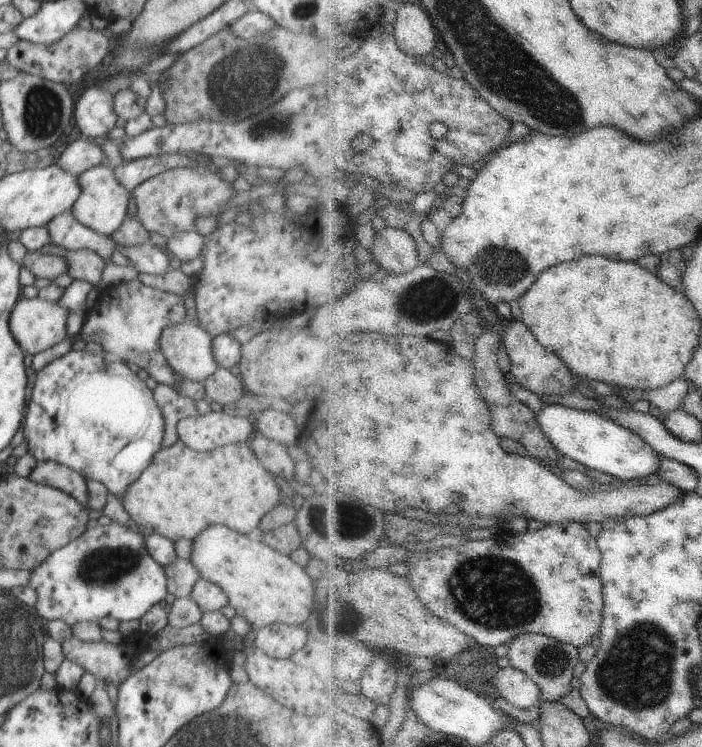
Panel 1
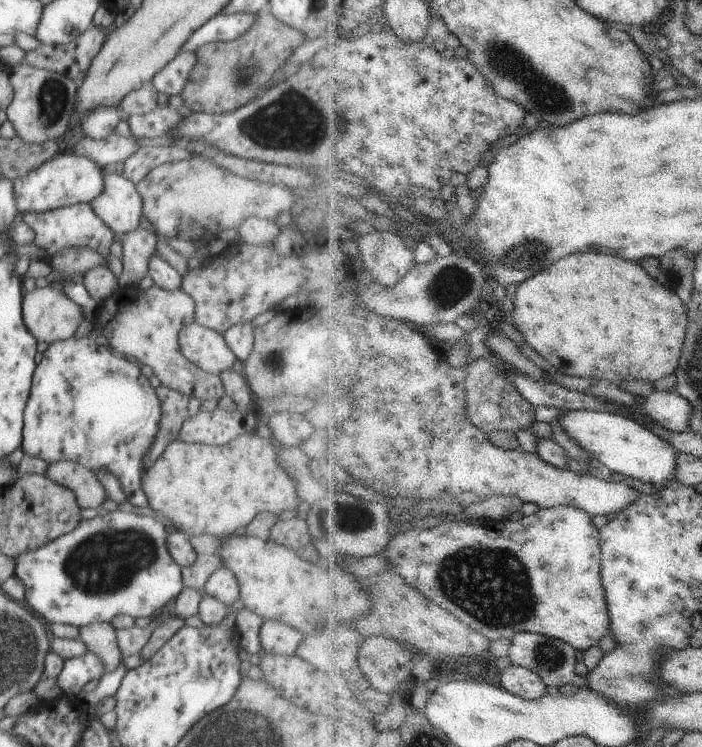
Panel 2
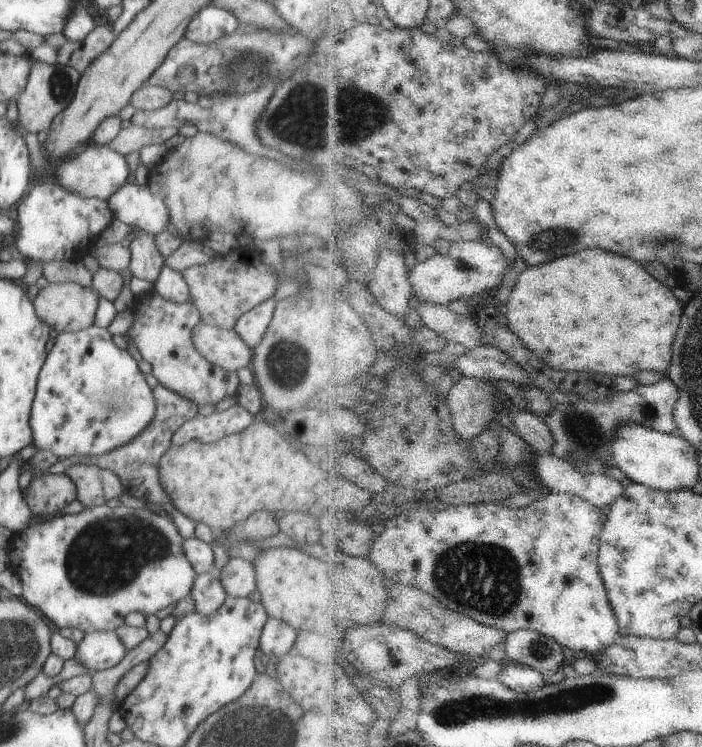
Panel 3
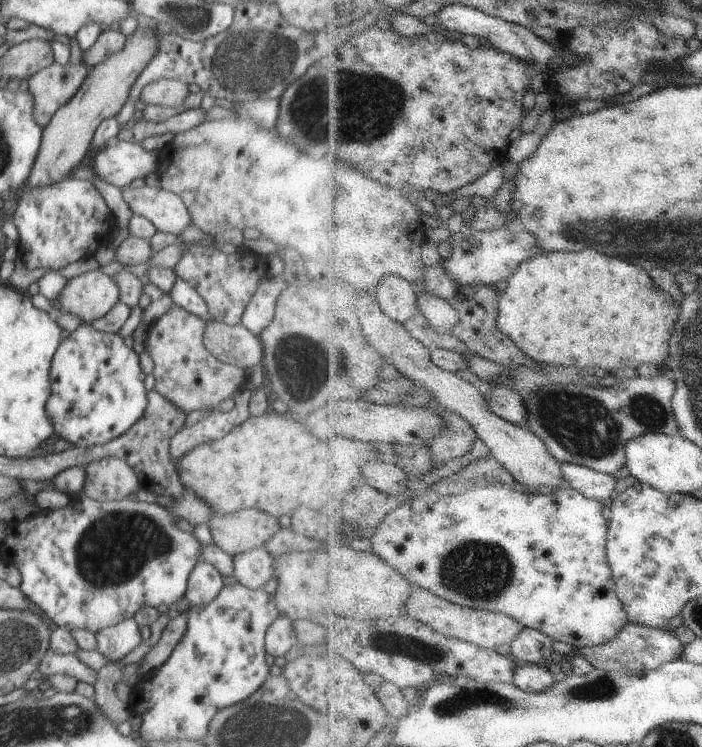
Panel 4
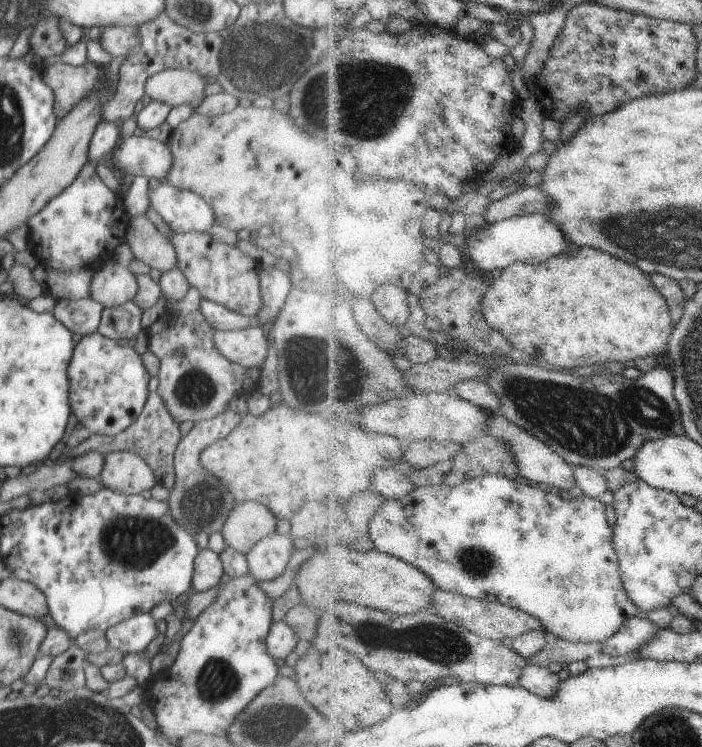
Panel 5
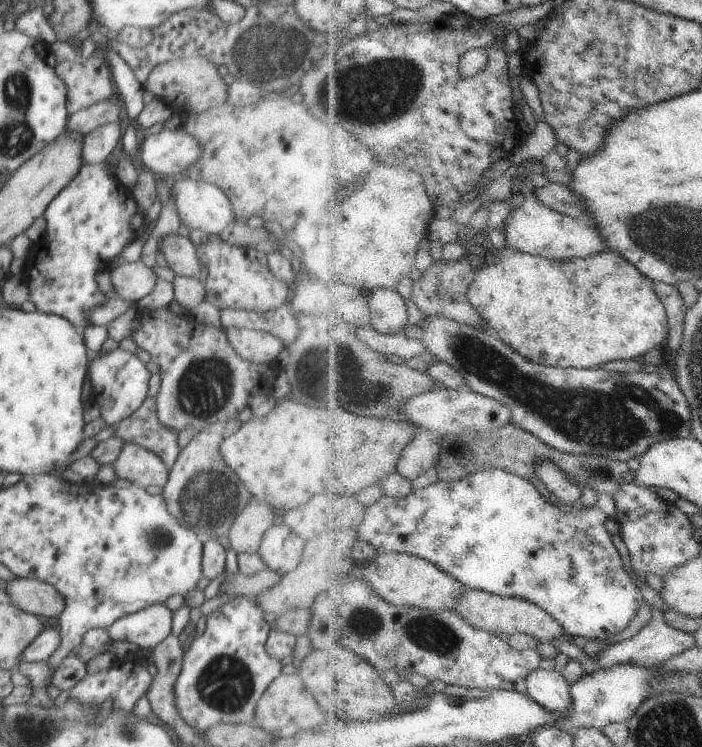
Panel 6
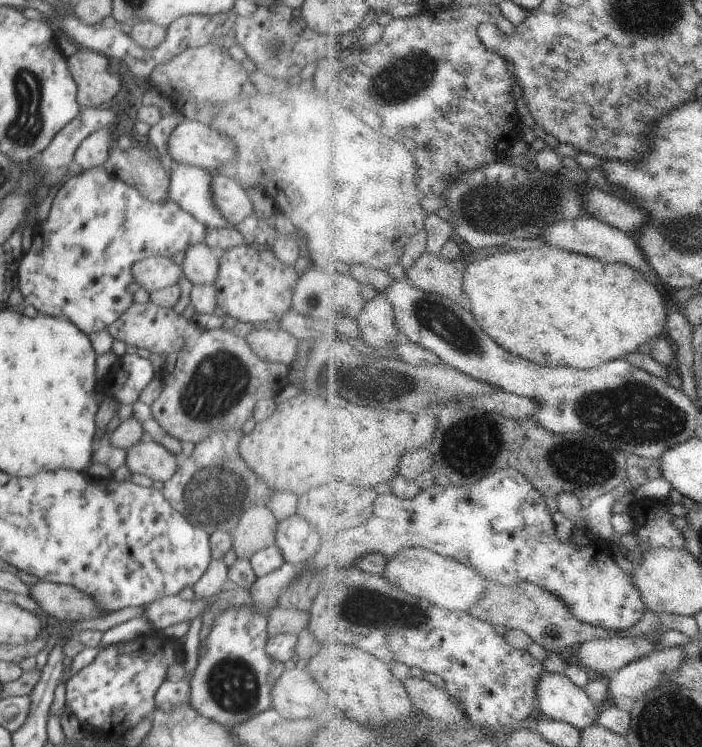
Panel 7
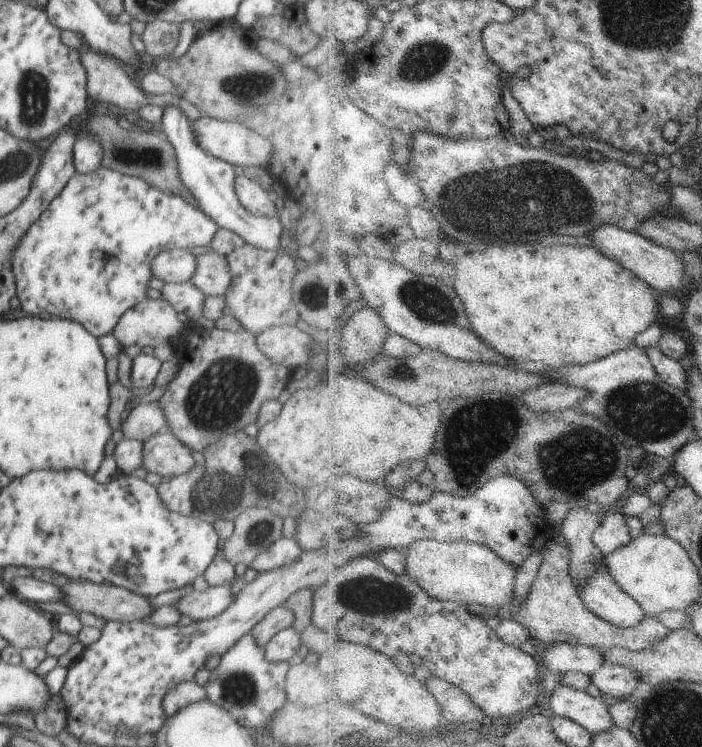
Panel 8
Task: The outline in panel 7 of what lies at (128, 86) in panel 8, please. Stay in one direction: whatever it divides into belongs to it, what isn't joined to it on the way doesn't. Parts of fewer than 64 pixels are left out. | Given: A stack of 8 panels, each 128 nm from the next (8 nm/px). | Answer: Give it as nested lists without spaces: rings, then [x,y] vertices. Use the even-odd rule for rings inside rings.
[[[79,47],[68,60],[68,68],[78,84],[78,104],[81,108],[111,105],[121,89],[118,72],[110,72],[110,58],[102,50]]]

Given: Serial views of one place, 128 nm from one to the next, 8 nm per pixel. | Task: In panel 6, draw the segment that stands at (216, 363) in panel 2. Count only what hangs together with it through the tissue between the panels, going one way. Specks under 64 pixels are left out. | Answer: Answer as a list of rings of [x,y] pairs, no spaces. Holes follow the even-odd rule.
[[[228,329],[225,335],[231,347],[252,364],[267,364],[284,352],[282,341],[273,334],[258,329]]]

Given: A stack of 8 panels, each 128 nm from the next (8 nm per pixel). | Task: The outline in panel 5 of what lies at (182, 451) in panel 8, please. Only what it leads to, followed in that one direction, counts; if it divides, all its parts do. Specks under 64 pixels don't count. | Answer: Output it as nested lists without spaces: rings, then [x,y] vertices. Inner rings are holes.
[[[112,451],[104,462],[98,481],[114,492],[138,495],[158,483],[153,470],[136,453]]]

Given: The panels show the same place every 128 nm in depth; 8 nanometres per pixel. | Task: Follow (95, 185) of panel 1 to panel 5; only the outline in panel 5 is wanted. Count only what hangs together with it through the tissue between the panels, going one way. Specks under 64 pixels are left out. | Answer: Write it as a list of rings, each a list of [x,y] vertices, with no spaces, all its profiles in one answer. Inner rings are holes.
[[[163,180],[158,186],[148,189],[149,206],[158,213],[166,226],[170,227],[174,234],[199,232],[206,233],[215,224],[215,214],[210,203],[192,191],[176,188]]]

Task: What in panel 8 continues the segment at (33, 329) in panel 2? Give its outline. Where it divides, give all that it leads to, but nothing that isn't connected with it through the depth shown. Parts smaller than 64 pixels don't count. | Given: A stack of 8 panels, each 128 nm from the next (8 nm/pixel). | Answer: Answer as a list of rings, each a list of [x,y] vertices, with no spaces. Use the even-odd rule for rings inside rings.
[[[172,249],[158,253],[150,266],[155,281],[183,283],[191,280],[197,267],[197,258],[188,249]]]

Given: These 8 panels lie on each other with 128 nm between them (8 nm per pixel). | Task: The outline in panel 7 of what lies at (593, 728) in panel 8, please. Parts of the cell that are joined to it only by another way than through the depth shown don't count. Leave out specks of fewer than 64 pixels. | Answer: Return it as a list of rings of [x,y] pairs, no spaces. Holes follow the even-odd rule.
[[[544,672],[538,689],[539,710],[549,719],[566,721],[585,729],[599,723],[598,705],[567,673]]]

